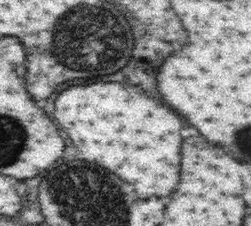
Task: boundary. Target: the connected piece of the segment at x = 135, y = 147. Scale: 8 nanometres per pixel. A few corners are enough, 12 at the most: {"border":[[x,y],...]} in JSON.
{"border":[[125,83],[75,85],[55,119],[137,197],[179,183],[181,119]]}

